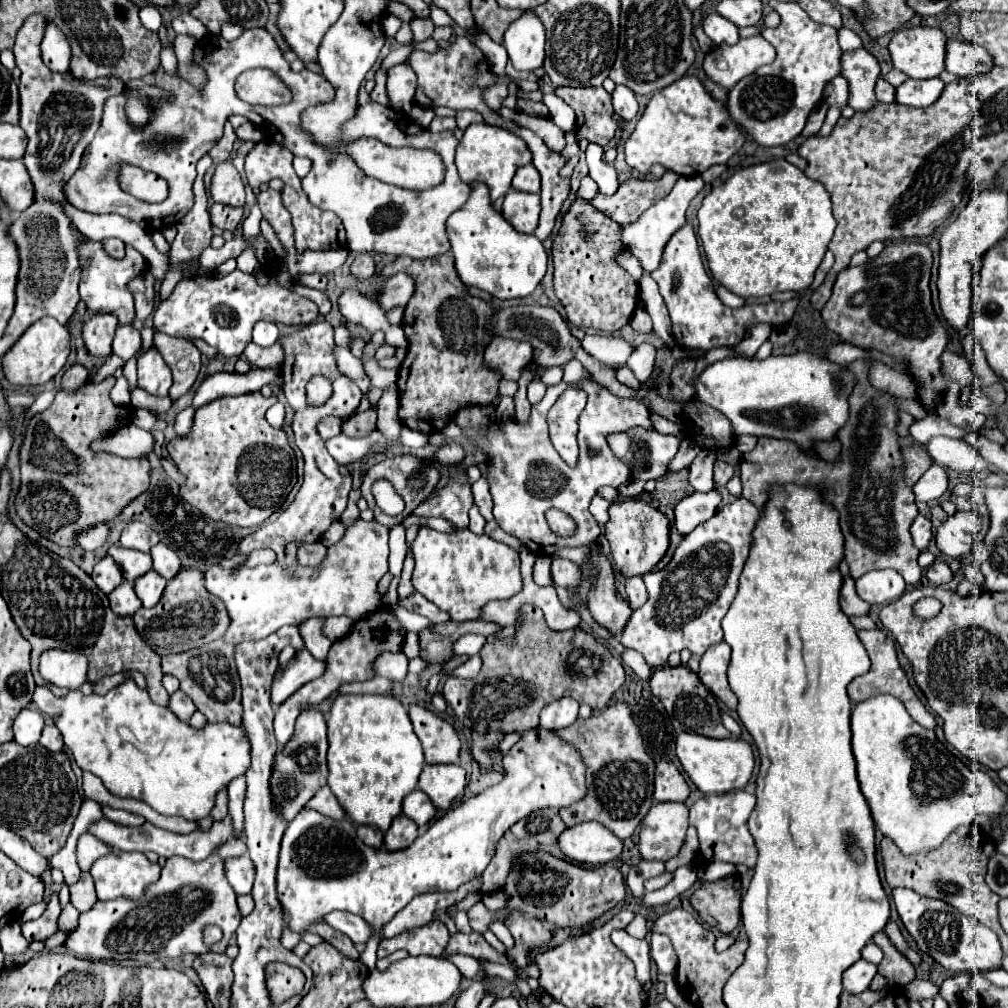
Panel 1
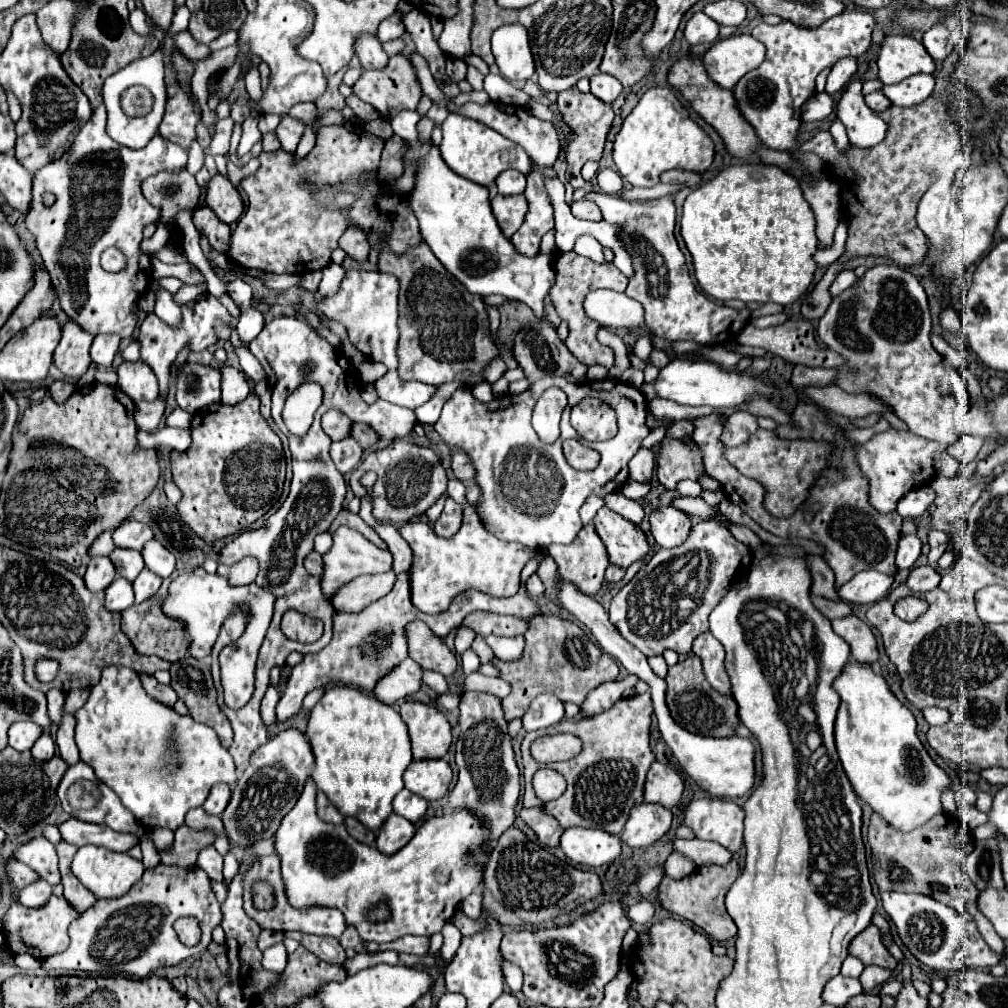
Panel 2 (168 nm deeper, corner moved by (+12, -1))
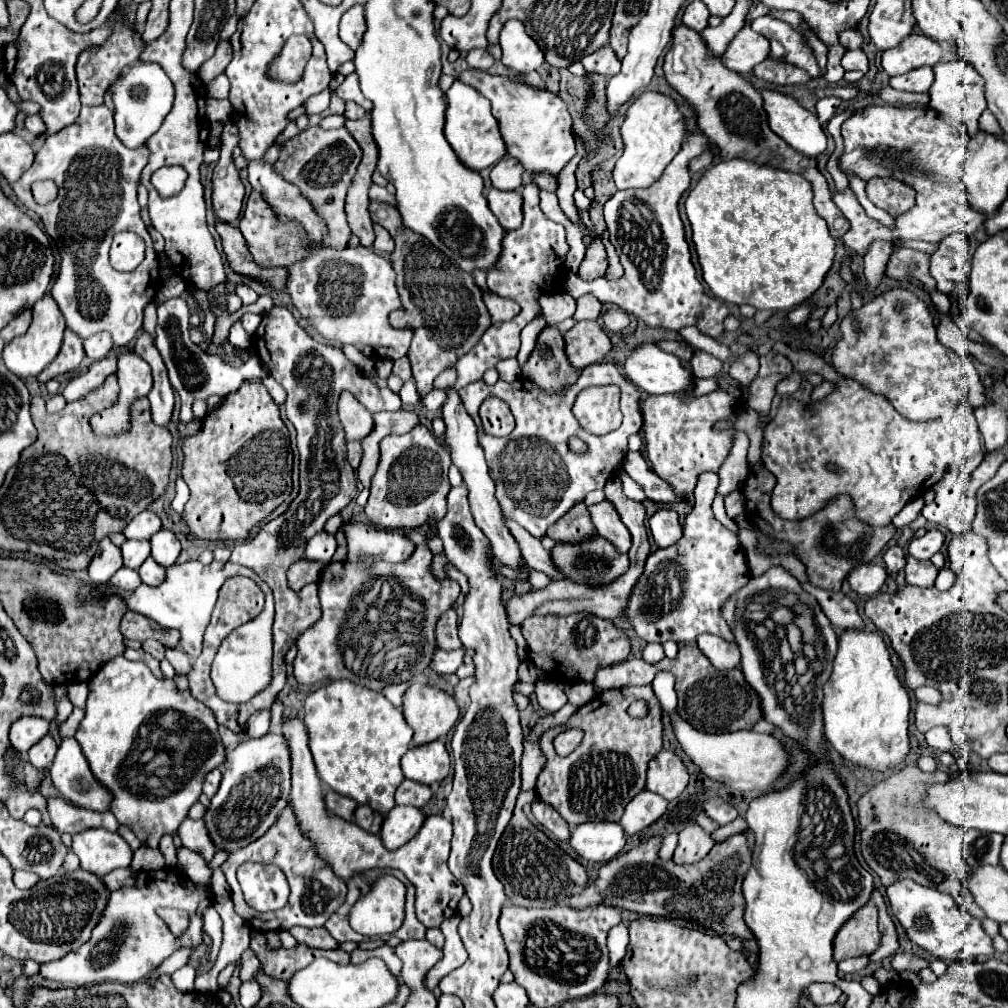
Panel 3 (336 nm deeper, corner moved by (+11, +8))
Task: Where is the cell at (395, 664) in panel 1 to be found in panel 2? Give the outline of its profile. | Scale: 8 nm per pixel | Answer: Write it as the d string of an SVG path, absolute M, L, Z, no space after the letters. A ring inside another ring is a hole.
M406 659L398 667L394 667L384 679L378 681L374 695L382 703L394 707L396 701L404 699L408 693L416 693L420 687L422 687L422 667L412 659Z

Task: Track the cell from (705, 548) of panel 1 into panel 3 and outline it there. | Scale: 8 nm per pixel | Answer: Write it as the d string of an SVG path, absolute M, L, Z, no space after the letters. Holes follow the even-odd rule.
M705 472L699 476L693 492L695 503L685 520L683 538L669 548L651 552L641 578L631 590L623 618L633 624L637 636L645 642L695 642L703 632L733 642L733 634L721 618L721 606L735 590L745 586L749 568L737 534L713 516L712 503L718 485L717 473Z

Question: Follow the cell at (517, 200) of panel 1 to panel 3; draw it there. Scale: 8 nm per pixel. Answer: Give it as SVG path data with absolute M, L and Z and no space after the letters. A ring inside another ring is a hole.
M491 188L487 194L489 200L489 208L491 212L497 216L499 224L503 226L503 230L515 230L521 226L523 214L521 214L521 192L519 190L511 190L511 192L503 192L497 188Z

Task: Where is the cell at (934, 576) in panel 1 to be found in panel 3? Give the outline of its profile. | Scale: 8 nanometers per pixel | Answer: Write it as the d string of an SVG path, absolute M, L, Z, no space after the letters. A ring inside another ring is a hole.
M907 556L907 566L905 566L905 576L907 576L907 584L913 586L933 586L935 578L939 574L939 568L933 566L933 562L929 560L917 560L913 556Z

